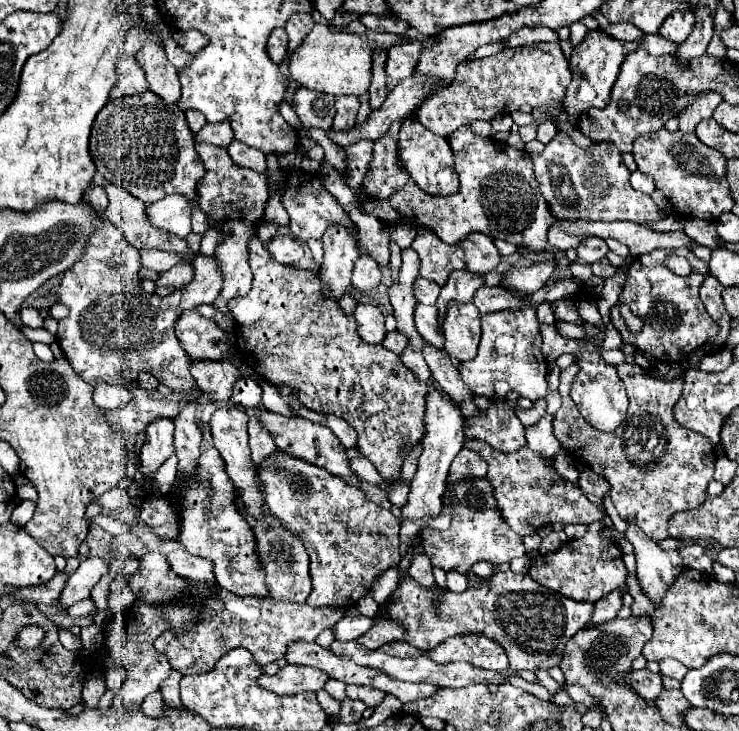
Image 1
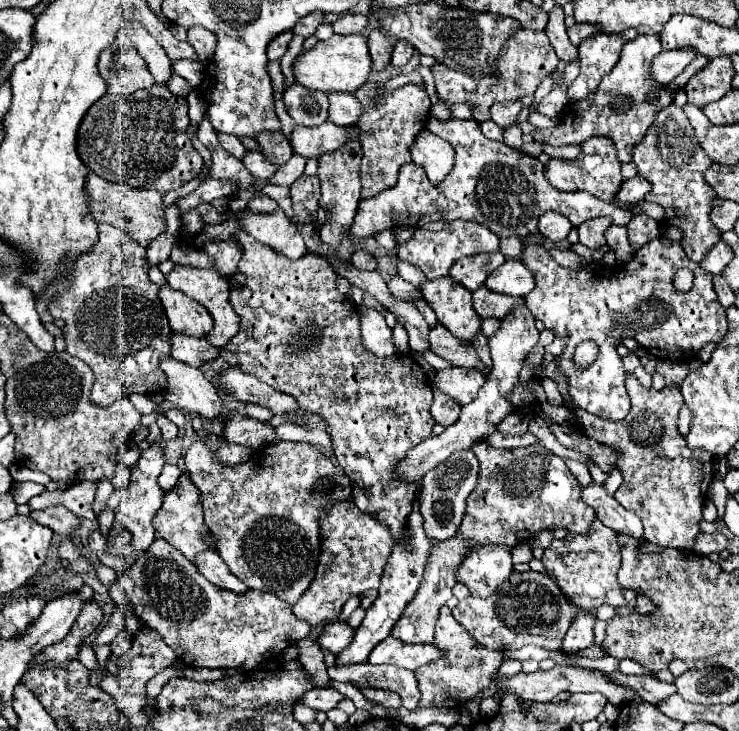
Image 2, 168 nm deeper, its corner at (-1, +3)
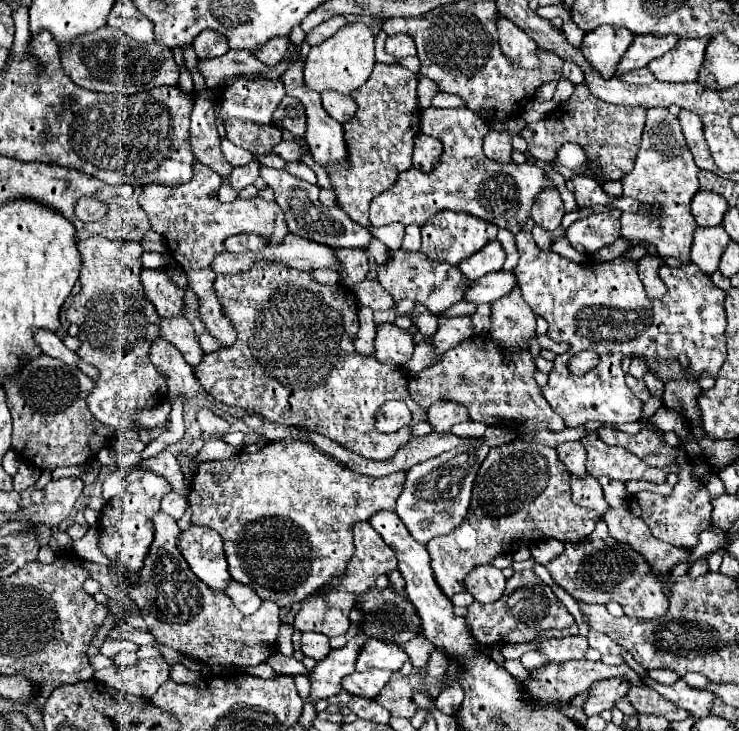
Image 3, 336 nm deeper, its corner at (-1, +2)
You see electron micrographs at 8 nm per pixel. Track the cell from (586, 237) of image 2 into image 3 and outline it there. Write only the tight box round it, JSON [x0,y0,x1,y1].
[566,215,620,253]

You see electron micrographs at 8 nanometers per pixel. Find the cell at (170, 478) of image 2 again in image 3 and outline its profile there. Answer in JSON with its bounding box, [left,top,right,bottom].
[162,491,186,521]

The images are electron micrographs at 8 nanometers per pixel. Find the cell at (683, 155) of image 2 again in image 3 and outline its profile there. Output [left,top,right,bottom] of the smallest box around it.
[620,107,700,263]

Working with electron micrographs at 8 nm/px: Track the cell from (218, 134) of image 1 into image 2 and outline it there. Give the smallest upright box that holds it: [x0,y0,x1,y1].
[218,132,244,158]

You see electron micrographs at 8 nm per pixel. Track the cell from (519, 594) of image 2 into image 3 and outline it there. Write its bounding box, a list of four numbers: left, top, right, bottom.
[466,571,574,645]

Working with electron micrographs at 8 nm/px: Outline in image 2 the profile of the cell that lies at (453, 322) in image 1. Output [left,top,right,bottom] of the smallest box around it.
[422,276,482,342]

